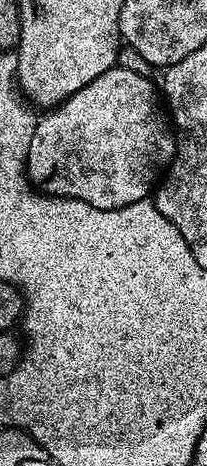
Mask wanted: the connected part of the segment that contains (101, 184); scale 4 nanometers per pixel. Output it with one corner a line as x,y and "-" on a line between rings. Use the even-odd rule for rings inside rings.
116,67
105,71
105,75
97,75
93,83
48,108
44,112
47,114
36,120
33,139
29,143
27,175
32,186
49,197
81,199
102,209
120,209
129,203
148,200
153,186
175,156
173,125
165,112
160,90
153,82
151,77
137,71

